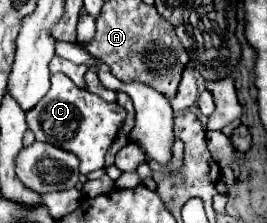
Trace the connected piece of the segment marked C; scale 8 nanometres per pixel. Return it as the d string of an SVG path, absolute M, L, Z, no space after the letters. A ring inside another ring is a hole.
M52 74L50 80L50 92L26 114L28 128L36 134L36 140L76 154L80 160L80 174L104 168L104 154L118 134L126 110L118 102L106 102L84 88L76 88L76 84L64 74Z

